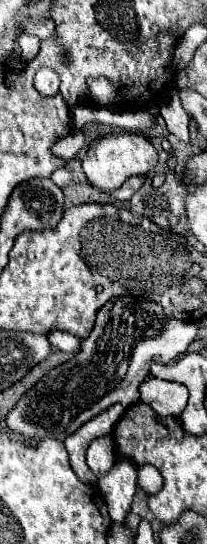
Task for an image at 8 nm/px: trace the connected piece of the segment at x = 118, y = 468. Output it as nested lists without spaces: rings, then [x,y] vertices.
[[[116,462],[112,470],[98,480],[98,490],[102,492],[108,514],[114,524],[124,524],[130,512],[132,496],[136,492],[136,468],[130,462]]]

